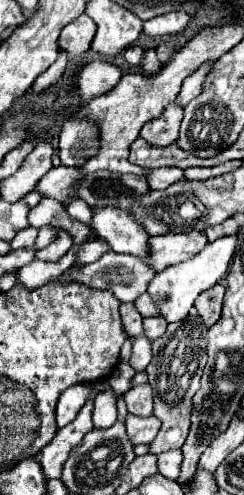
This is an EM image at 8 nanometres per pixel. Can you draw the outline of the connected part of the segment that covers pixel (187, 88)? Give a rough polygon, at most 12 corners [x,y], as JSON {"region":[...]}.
{"region":[[216,61],[196,69],[176,97],[180,105],[188,105],[202,93],[204,77]]}

